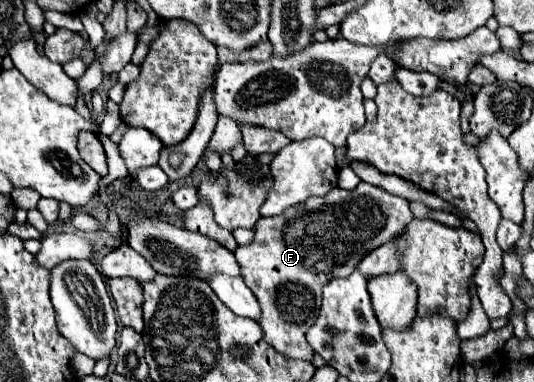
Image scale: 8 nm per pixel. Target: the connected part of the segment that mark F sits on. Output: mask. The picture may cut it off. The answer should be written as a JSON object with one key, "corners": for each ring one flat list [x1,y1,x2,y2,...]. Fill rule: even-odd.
{"corners":[[360,182,354,190,332,188,326,196,310,198,304,204,292,206,288,212,280,216,260,218,256,224,254,240,248,246,238,246,234,256,242,268,242,278,246,286,254,292,262,308,262,316,258,324,262,326,264,340,288,358,312,360,314,352,312,352,312,346,306,342,306,330,314,324,318,316,320,302,322,302,322,286,330,282,334,276,336,278,350,276,352,270,360,264,360,260,368,252,386,244,396,234,402,234,412,220,414,220,414,214,408,208,408,200,388,194,386,190,366,182]]}

